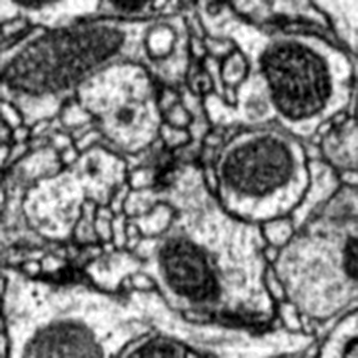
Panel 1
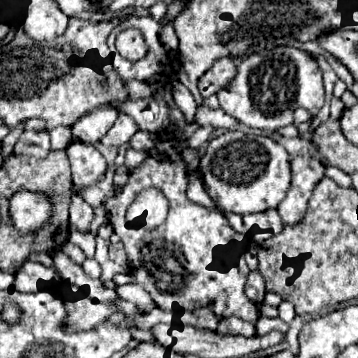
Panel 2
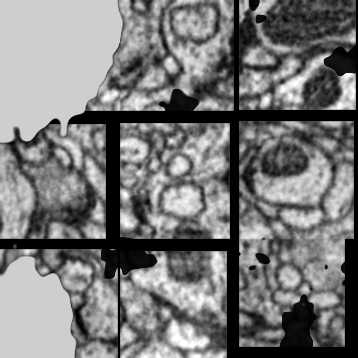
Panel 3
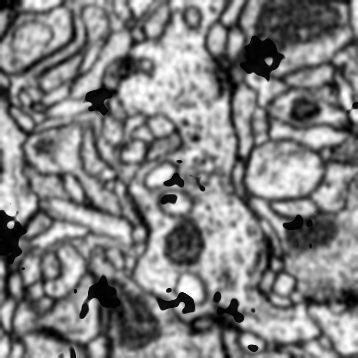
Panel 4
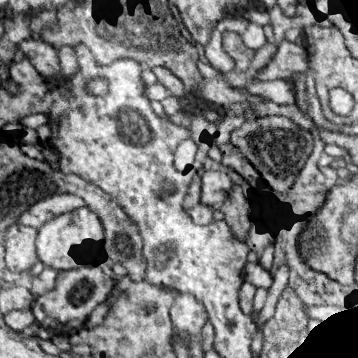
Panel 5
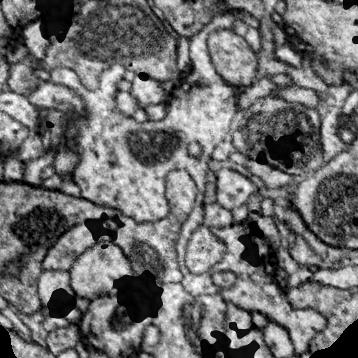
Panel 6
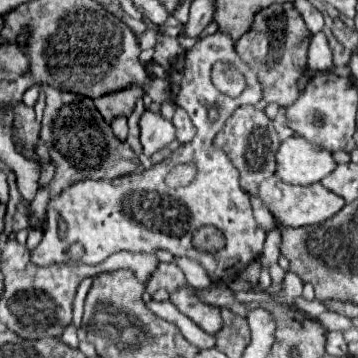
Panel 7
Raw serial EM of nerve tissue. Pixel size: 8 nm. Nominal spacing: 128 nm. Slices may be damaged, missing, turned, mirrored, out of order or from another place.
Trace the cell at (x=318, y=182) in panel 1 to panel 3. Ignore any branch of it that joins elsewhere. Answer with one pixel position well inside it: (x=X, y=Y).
(x=338, y=203)

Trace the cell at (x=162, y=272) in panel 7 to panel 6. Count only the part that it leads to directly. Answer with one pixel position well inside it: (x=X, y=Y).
(x=144, y=91)

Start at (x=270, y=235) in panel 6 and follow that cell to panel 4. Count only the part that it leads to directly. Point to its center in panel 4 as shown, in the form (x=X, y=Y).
(x=113, y=130)

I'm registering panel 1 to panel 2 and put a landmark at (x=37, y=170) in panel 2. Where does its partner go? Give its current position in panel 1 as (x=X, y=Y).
(x=61, y=162)

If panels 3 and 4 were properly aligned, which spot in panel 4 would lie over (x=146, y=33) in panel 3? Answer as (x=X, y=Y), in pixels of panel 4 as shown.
(x=129, y=49)

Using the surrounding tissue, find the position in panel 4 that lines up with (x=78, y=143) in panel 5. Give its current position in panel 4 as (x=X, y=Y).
(x=239, y=247)

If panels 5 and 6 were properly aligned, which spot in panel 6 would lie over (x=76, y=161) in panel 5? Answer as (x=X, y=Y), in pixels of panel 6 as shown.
(x=92, y=188)

